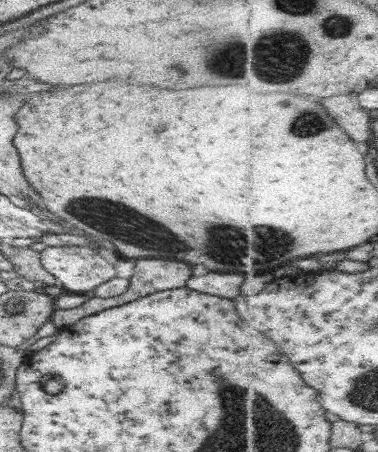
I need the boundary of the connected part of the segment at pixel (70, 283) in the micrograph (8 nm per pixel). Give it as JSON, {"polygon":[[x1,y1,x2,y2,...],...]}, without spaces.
{"polygon":[[46,246,40,252,41,264,58,281,62,288,78,294,89,294,97,285,116,278,116,268,98,249,87,246]]}

